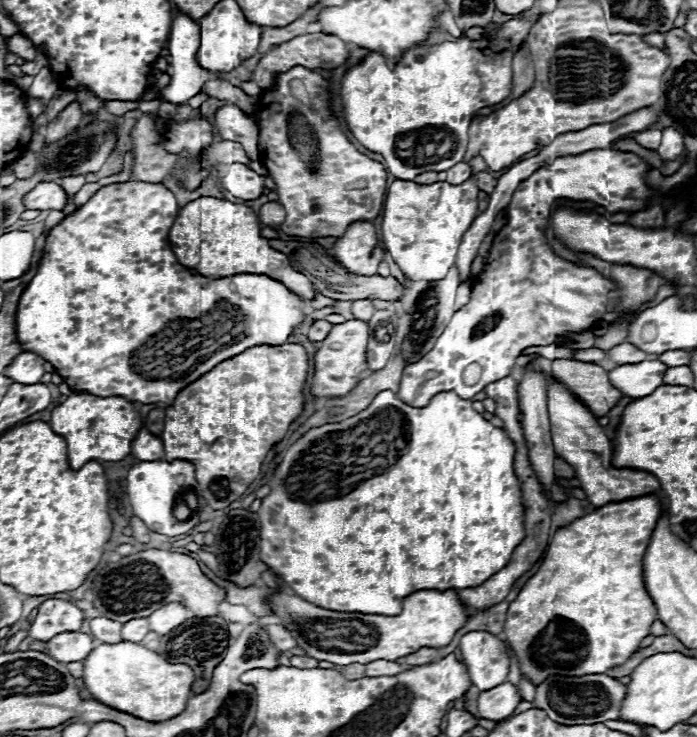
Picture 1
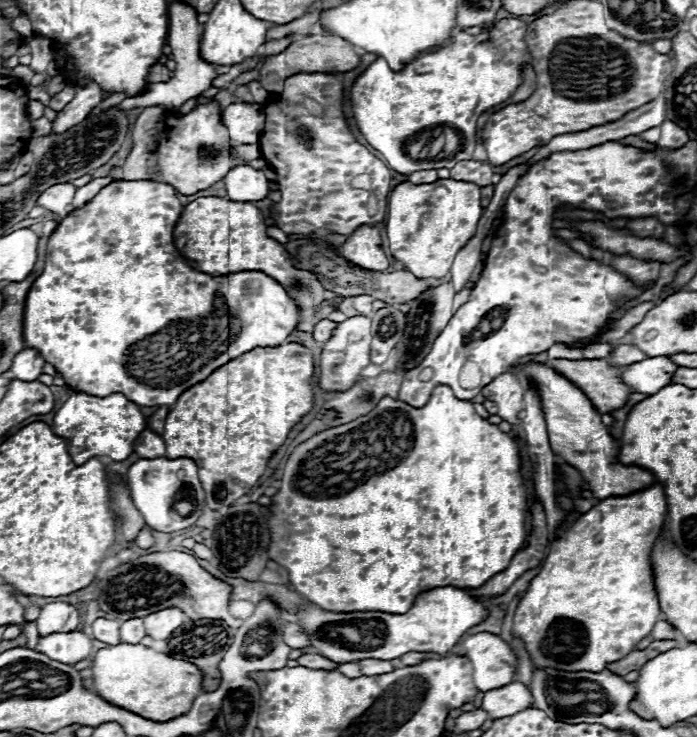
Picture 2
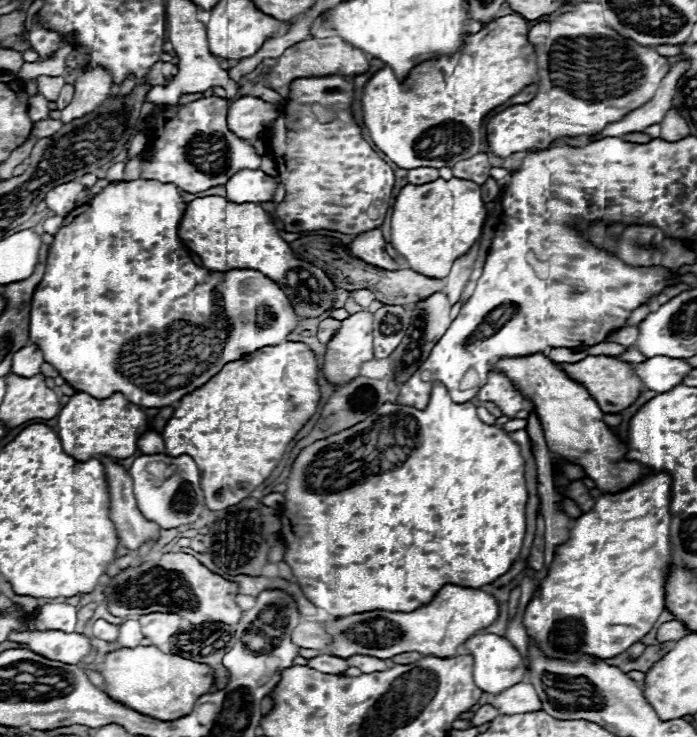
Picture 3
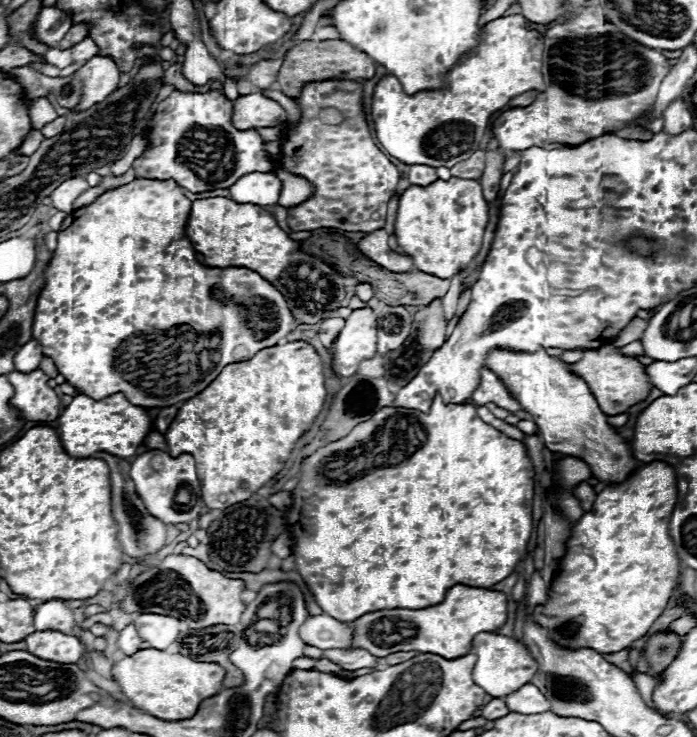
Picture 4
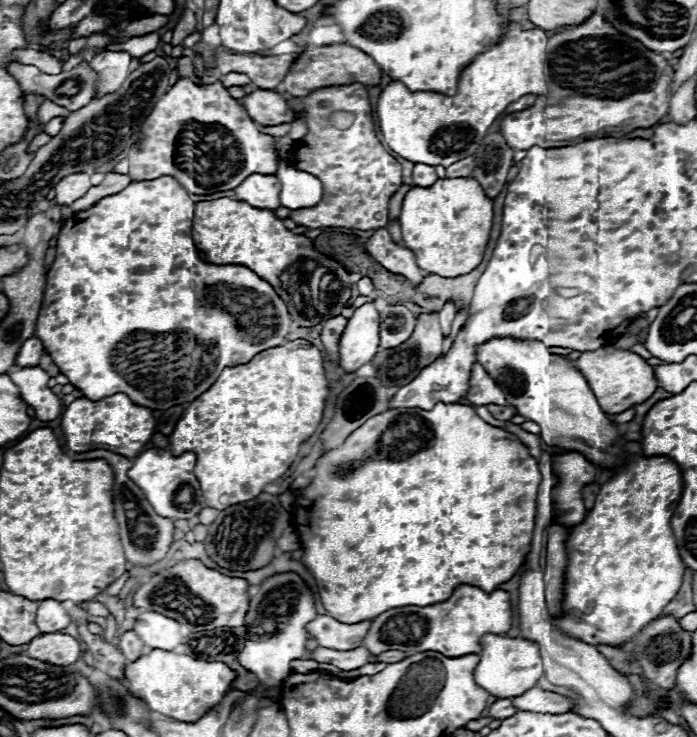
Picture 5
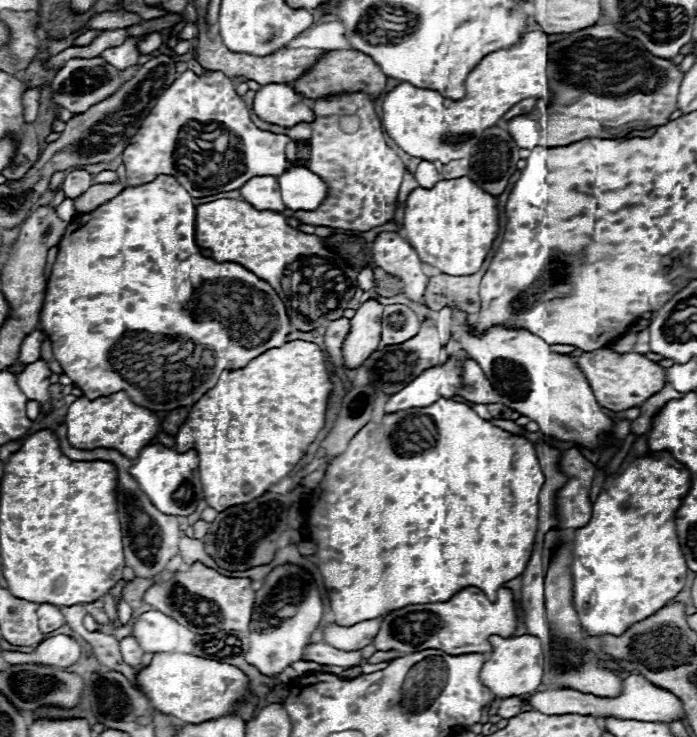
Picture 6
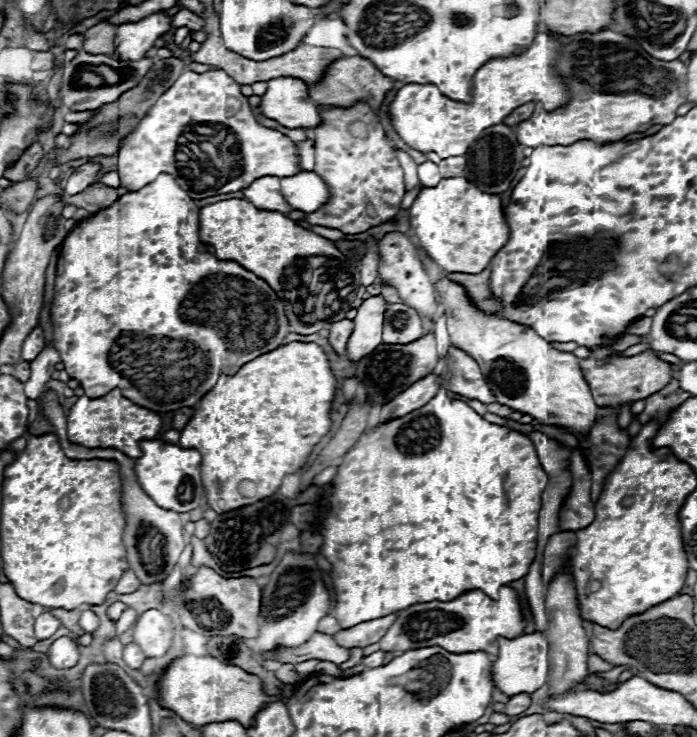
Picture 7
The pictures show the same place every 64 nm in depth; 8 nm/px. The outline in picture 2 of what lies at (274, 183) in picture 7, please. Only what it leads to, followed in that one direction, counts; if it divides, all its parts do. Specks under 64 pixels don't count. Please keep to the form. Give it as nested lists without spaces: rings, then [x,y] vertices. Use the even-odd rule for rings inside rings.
[[[236,166],[224,178],[228,200],[232,202],[258,202],[270,194],[270,180],[262,170],[250,166]]]

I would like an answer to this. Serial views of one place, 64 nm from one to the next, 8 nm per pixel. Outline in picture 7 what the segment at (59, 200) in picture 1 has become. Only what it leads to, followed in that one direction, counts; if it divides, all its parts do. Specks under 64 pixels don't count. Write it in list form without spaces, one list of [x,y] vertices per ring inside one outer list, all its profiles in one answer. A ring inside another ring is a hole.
[[[90,160],[90,162],[84,162],[80,168],[76,168],[76,172],[68,178],[66,186],[64,186],[64,192],[68,196],[74,196],[78,192],[82,192],[84,188],[92,186],[96,182],[96,178],[100,176],[100,164]]]

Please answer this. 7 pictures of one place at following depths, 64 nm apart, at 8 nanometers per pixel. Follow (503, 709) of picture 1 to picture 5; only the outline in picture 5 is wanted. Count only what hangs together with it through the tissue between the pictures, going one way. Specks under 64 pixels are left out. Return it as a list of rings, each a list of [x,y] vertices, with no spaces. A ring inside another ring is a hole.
[[[530,688],[522,696],[512,698],[516,700],[516,708],[524,712],[542,712],[542,714],[566,714],[572,708],[572,702],[560,694],[546,692],[542,688]]]

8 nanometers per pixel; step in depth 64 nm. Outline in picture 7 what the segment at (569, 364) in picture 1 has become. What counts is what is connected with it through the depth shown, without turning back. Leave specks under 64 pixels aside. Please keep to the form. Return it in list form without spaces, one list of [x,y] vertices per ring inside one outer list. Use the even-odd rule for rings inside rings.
[[[646,350],[636,356],[628,356],[628,358],[614,356],[606,362],[598,362],[594,356],[590,356],[590,358],[580,360],[580,370],[582,370],[582,374],[590,386],[592,398],[598,406],[626,404],[626,402],[636,402],[636,400],[648,398],[650,394],[668,386],[672,380],[672,364],[660,360],[658,352],[654,352],[654,350]]]

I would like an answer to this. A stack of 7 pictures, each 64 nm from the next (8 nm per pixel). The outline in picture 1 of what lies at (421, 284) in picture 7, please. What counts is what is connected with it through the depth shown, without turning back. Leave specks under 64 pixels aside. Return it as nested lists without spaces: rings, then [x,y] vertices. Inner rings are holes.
[[[370,222],[350,224],[346,234],[338,238],[338,242],[328,250],[348,272],[372,276],[378,272],[380,262],[384,260],[384,252],[374,252],[378,246],[378,232]]]

